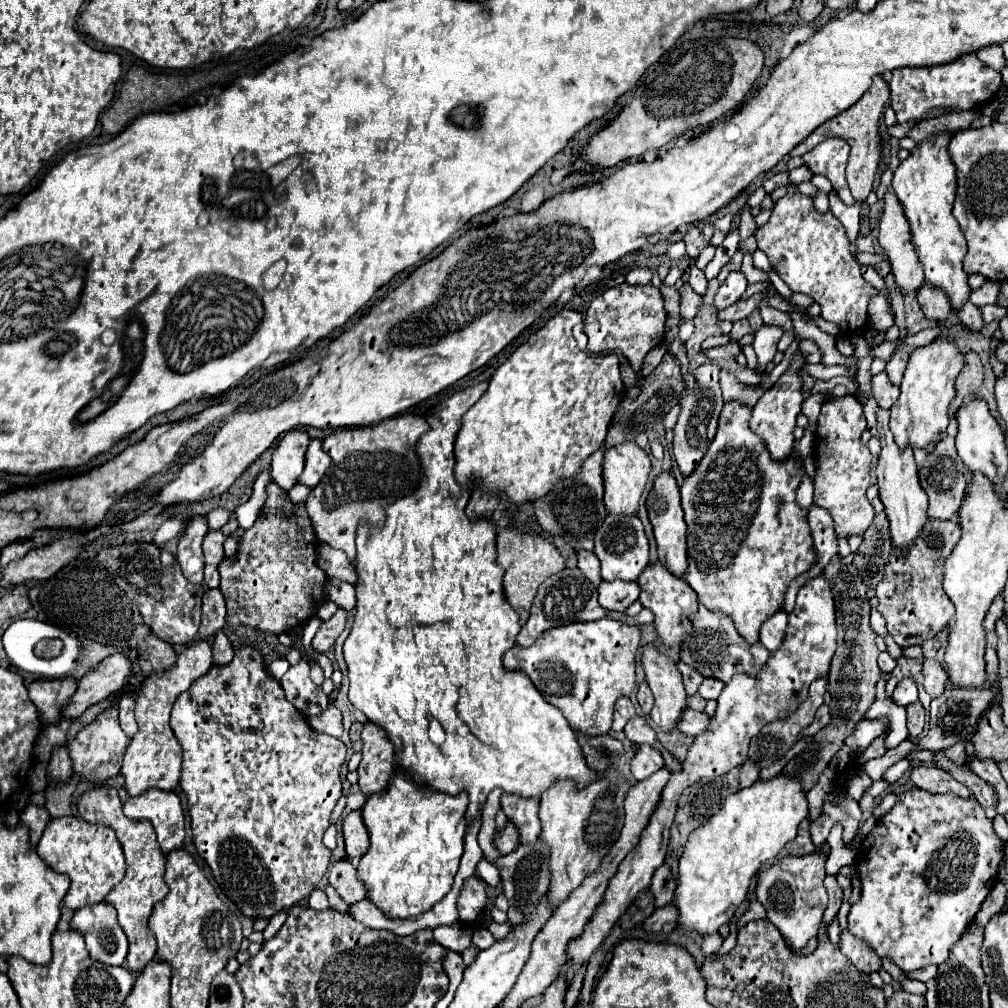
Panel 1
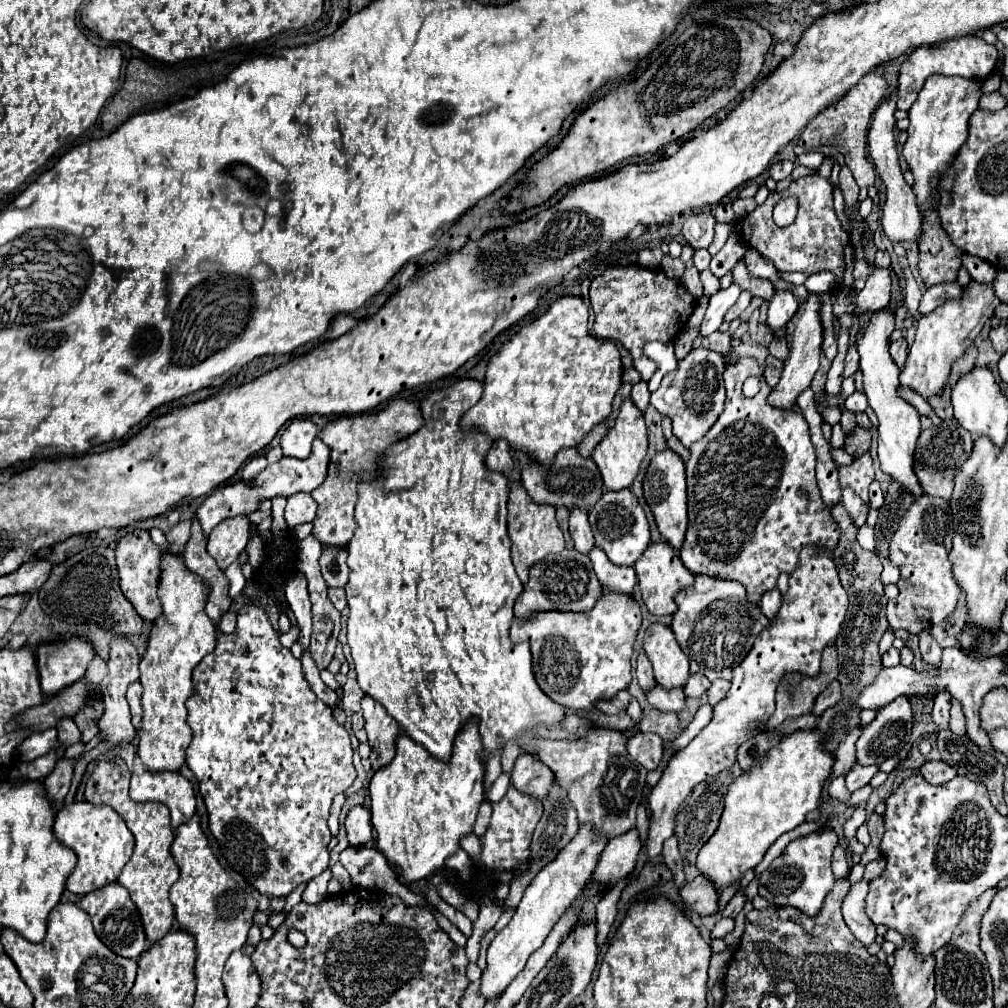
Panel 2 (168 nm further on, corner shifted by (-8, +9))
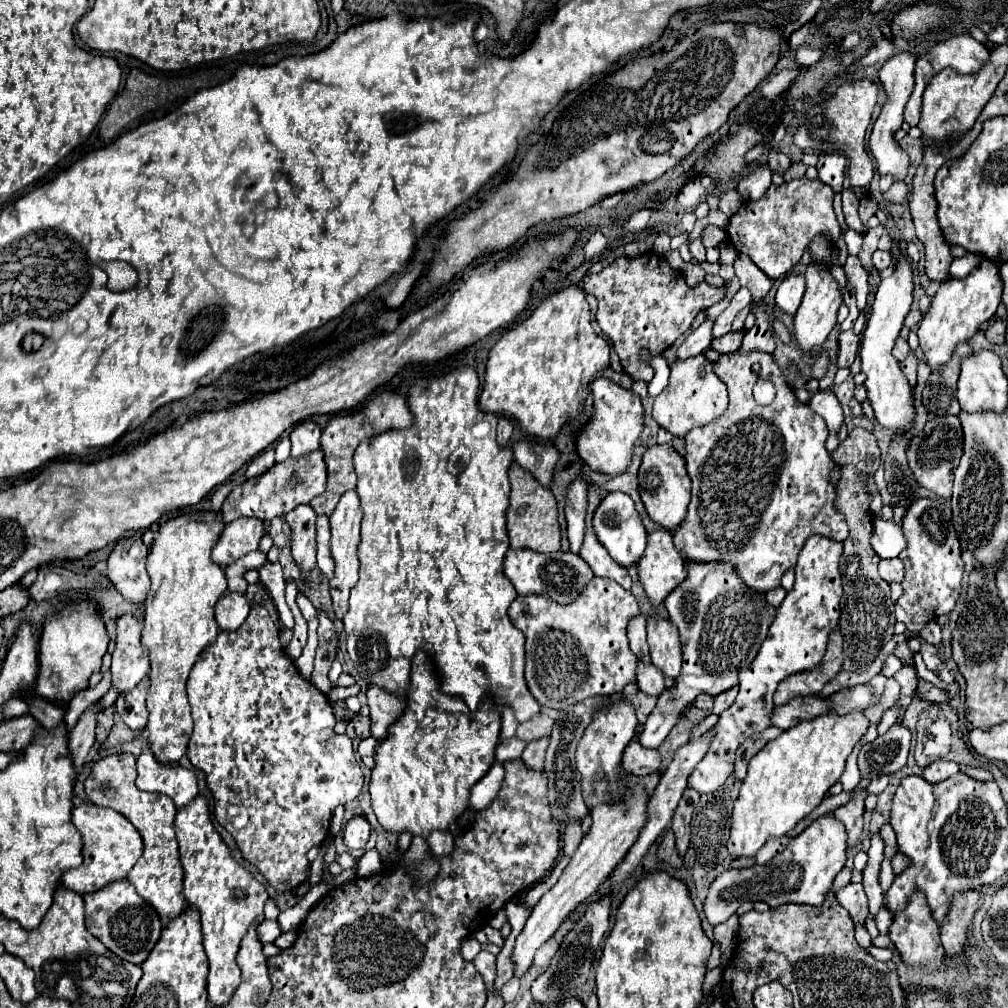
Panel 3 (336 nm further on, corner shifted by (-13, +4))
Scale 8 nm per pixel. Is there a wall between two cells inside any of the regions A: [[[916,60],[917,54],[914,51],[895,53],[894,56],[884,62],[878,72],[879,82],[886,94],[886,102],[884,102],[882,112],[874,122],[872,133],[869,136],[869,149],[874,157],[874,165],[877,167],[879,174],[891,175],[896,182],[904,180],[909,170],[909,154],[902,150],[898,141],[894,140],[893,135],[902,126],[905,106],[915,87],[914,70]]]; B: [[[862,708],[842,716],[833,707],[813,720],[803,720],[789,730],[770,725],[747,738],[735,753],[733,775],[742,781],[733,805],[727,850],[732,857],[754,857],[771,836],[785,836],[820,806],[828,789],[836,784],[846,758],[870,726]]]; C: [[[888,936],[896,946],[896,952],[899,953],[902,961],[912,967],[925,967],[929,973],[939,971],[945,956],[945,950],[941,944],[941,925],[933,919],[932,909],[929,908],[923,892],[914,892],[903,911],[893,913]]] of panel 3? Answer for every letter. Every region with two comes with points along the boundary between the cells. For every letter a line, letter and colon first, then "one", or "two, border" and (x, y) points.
A: one
B: two, border (782, 733), (768, 741), (748, 761), (743, 781)
C: one

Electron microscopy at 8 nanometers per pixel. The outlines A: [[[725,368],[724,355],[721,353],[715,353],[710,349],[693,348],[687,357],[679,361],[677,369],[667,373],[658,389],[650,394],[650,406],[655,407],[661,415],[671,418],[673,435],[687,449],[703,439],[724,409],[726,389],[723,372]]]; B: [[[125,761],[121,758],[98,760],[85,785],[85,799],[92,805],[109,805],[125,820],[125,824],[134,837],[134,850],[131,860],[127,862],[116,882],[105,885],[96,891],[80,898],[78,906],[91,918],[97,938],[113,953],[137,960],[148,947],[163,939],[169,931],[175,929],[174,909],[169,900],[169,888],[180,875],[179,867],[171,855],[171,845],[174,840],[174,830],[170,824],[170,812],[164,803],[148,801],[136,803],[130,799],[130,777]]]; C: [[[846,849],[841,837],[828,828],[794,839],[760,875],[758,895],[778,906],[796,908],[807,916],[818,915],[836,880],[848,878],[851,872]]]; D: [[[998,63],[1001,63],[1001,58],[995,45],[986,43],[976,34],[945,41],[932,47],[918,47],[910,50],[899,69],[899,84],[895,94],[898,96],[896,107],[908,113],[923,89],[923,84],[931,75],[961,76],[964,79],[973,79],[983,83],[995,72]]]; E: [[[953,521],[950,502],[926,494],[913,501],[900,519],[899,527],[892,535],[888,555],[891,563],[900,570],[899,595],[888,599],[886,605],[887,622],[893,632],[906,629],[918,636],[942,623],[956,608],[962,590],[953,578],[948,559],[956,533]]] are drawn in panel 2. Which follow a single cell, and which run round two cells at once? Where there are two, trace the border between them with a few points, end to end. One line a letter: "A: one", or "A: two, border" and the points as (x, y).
A: one
B: two, border (115, 882), (118, 882), (127, 891), (138, 911), (144, 936), (149, 946)
C: two, border (842, 842), (832, 850), (831, 854), (831, 871), (836, 879)
D: one
E: one

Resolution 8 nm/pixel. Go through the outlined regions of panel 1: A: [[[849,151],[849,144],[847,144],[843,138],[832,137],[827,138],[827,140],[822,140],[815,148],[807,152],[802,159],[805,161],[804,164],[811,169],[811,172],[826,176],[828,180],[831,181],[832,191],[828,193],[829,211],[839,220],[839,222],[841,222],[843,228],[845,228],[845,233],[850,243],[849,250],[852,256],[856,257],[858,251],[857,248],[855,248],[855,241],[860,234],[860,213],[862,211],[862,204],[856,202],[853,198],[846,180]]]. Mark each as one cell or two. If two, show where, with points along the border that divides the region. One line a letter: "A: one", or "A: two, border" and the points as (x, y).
A: two, border (832, 191), (845, 203), (852, 204), (855, 200)

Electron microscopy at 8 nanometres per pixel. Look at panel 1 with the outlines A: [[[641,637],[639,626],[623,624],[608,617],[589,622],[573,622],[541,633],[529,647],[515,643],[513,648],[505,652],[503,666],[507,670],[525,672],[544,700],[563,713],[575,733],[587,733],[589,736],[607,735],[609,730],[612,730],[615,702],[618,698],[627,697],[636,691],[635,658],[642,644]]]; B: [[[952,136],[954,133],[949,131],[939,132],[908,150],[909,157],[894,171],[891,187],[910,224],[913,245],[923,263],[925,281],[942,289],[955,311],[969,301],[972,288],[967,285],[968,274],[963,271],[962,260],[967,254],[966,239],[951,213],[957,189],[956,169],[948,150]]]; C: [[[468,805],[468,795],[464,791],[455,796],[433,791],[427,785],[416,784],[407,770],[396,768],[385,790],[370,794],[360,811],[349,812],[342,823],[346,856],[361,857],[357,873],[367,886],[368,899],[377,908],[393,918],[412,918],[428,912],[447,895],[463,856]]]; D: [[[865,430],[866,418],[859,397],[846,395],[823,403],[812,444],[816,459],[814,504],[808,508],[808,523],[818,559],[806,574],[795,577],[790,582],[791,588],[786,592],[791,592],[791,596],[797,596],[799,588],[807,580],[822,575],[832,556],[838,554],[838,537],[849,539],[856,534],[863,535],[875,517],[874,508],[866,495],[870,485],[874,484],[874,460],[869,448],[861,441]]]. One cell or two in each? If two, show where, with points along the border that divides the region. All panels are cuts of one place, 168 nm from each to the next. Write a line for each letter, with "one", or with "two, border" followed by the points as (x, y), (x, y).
A: one
B: one
C: two, border (360, 810), (362, 822), (369, 840), (368, 847), (362, 857)
D: two, border (814, 504), (822, 507), (830, 514), (837, 537)

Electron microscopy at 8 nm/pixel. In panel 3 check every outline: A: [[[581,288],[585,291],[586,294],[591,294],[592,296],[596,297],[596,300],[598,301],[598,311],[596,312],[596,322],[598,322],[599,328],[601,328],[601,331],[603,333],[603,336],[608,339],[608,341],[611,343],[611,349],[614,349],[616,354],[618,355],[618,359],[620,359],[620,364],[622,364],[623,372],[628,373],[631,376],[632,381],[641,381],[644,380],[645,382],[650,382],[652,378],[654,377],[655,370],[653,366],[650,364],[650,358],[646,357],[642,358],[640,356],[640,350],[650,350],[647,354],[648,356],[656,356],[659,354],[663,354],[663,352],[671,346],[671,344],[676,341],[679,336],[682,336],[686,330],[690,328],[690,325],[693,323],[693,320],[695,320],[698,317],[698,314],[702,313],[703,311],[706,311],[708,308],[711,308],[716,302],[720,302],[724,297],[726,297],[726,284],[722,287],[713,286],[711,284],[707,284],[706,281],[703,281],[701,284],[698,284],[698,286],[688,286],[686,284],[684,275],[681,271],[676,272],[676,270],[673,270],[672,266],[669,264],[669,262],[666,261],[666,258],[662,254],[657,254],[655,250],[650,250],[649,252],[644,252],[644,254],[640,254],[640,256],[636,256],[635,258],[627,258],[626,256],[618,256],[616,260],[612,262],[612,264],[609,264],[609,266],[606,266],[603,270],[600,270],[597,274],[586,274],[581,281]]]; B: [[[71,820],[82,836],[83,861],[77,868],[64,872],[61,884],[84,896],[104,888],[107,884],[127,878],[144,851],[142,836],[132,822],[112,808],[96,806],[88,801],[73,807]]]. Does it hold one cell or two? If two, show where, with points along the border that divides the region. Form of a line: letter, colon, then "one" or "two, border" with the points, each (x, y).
A: one
B: one

